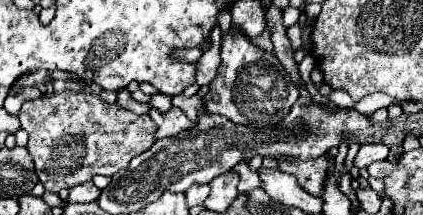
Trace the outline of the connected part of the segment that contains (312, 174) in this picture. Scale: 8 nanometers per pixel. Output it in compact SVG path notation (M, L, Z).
M321 156L317 160L279 160L279 170L293 174L299 186L303 186L303 190L317 198L323 196L329 166L331 166L329 156Z

